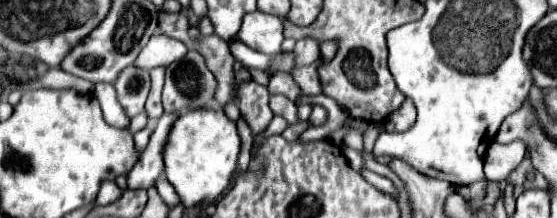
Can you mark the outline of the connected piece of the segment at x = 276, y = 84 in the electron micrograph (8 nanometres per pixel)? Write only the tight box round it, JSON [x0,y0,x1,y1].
[268,72,302,100]

